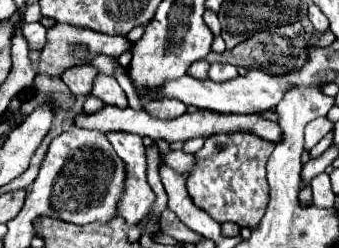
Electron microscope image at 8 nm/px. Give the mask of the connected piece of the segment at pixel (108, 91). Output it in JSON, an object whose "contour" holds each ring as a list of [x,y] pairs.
{"contour":[[[104,74],[96,76],[92,96],[100,98],[106,106],[120,106],[120,108],[128,106],[126,92],[120,88],[116,78],[110,78],[110,76],[104,76]]]}

